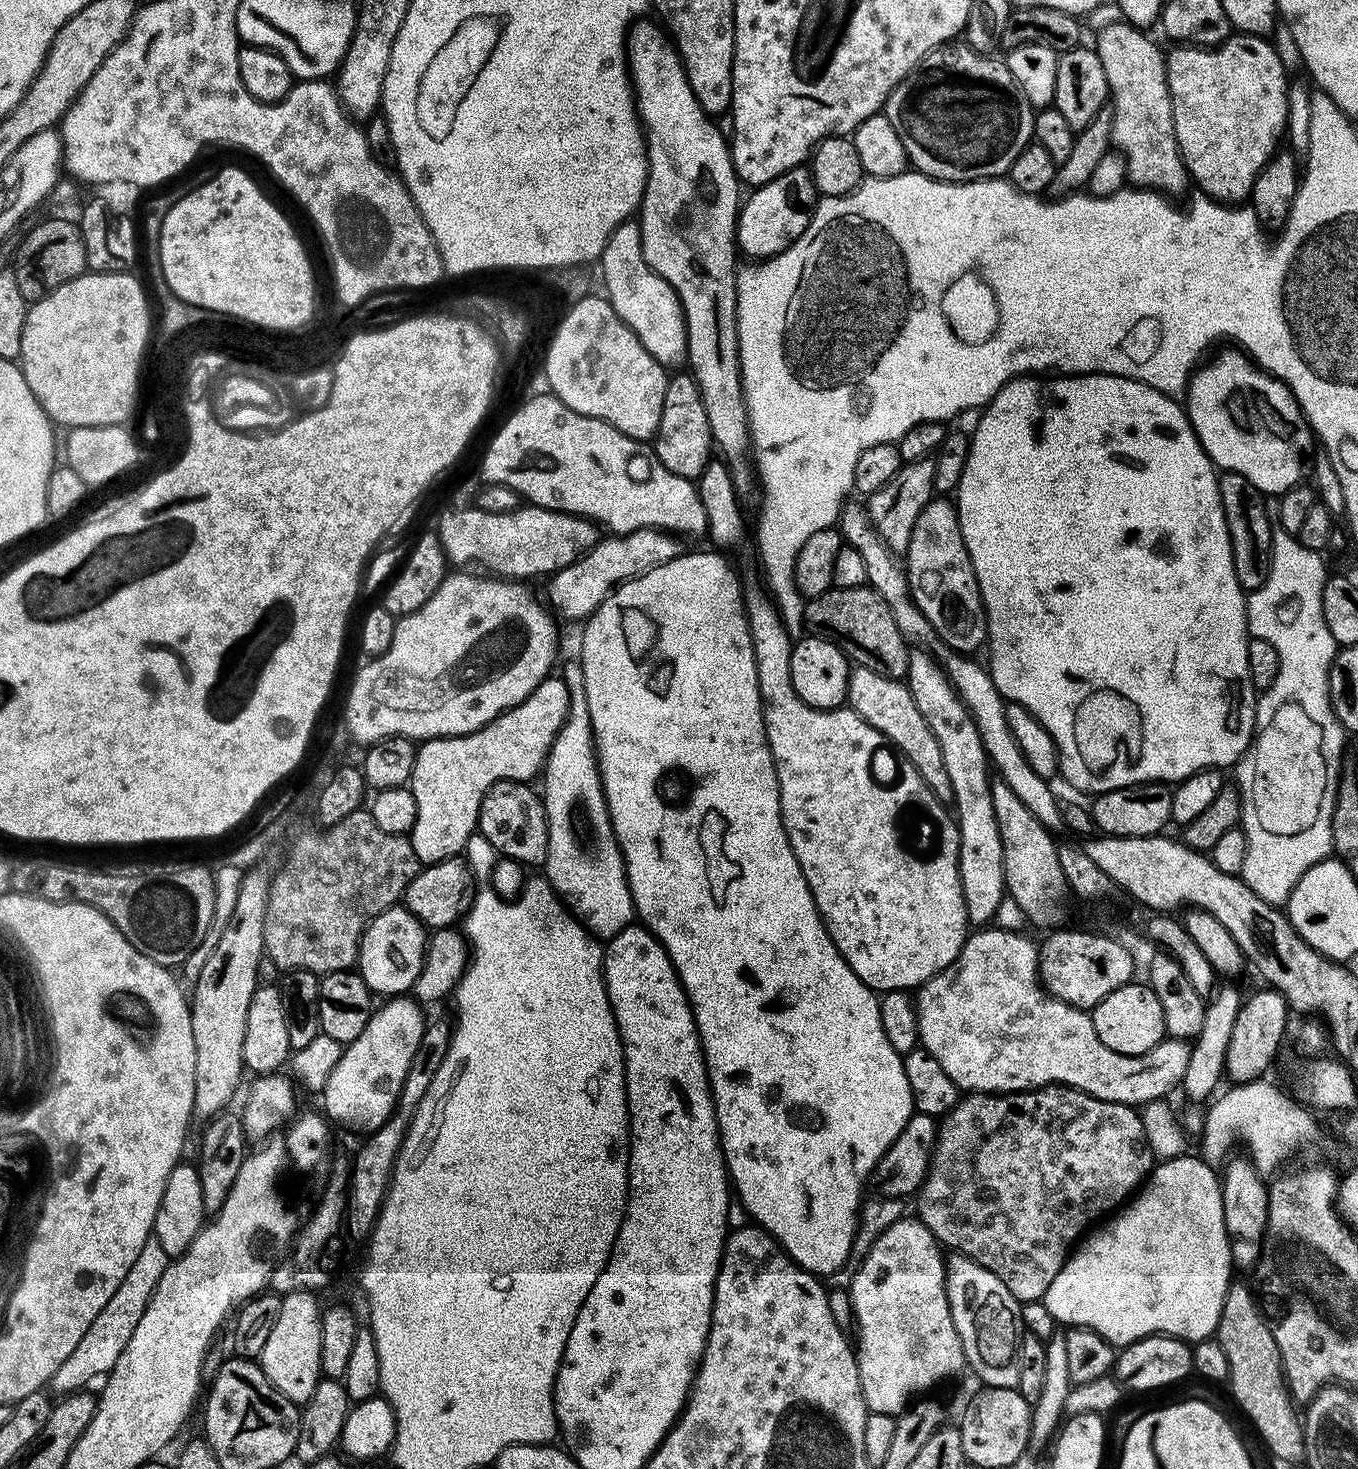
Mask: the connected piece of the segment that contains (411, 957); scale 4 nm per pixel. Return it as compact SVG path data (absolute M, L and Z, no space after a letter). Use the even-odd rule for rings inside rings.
M402 904L376 915L363 932L356 970L373 995L394 998L409 993L416 985L427 948L427 929Z

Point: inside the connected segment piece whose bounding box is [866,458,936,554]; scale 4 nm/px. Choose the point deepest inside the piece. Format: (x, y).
(893, 510)

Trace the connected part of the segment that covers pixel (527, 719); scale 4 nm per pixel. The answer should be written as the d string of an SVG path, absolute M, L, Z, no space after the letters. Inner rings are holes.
M552 674L521 704L500 713L477 732L425 740L417 747L410 787L414 802L418 802L418 818L410 839L421 865L459 856L467 849L468 839L480 823L480 803L490 786L500 780L532 782L541 775L569 706L566 682Z

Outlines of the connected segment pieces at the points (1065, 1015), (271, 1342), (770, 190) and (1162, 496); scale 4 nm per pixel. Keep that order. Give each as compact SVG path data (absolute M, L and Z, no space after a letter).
M985 926L973 931L965 940L958 958L946 970L942 970L934 978L930 978L925 984L921 984L914 996L916 1006L916 1021L920 1031L920 1044L934 1059L942 1065L942 1070L950 1074L950 1078L965 1093L991 1092L993 1094L1007 1094L1009 1092L1027 1092L1034 1088L1046 1088L1049 1086L1063 1086L1066 1088L1077 1088L1091 1096L1102 1098L1106 1102L1118 1102L1119 1104L1130 1104L1133 1106L1145 1106L1155 1100L1164 1100L1171 1097L1172 1091L1179 1089L1184 1082L1186 1066L1190 1066L1192 1044L1187 1039L1165 1038L1154 1045L1146 1054L1127 1056L1110 1050L1110 1046L1102 1046L1098 1034L1094 1030L1094 1022L1091 1015L1083 1008L1075 1008L1069 1004L1063 1004L1061 1000L1055 1000L1052 995L1044 989L1040 982L1040 950L1037 941L1023 936L1020 932L1011 932L1008 928L996 928L997 926Z
M297 1290L283 1297L278 1322L274 1322L274 1330L270 1330L270 1339L266 1341L266 1346L262 1346L262 1354L258 1358L260 1369L269 1382L297 1406L307 1404L322 1379L322 1304L312 1296L315 1295L311 1291Z
M807 167L792 168L786 174L774 178L770 182L753 187L747 193L746 199L740 205L740 215L736 218L736 242L741 253L744 252L753 261L766 260L770 256L777 256L784 252L810 226L812 213L816 211L818 193L811 171Z
M1060 374L1055 378L1048 378L1045 384L1039 384L1035 375L1017 376L1002 386L998 394L979 413L980 421L976 429L970 432L970 443L968 445L968 457L965 460L965 468L962 470L961 480L954 491L954 503L956 513L960 519L962 538L966 542L966 550L972 559L974 574L978 578L980 597L984 603L984 612L988 615L988 639L986 641L986 652L992 655L990 671L992 680L1000 695L1005 701L1020 704L1038 722L1042 722L1044 729L1054 738L1056 749L1060 751L1059 775L1065 776L1080 792L1092 792L1099 794L1118 790L1135 784L1146 784L1152 781L1179 782L1186 779L1190 774L1202 771L1203 768L1227 769L1235 765L1240 757L1244 755L1248 745L1252 742L1252 733L1256 731L1256 701L1258 699L1257 689L1250 682L1250 670L1246 662L1246 646L1250 639L1248 631L1248 610L1246 607L1246 593L1241 588L1238 578L1234 574L1234 558L1232 557L1232 543L1226 526L1226 514L1220 497L1220 482L1217 469L1212 459L1204 452L1192 423L1188 420L1187 411L1176 405L1177 401L1171 396L1162 394L1150 386L1146 386L1137 380L1122 378L1121 376L1101 376L1089 374L1078 376L1075 374Z

